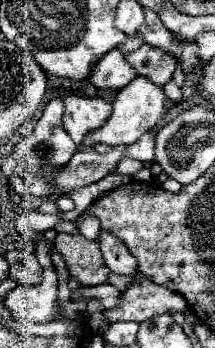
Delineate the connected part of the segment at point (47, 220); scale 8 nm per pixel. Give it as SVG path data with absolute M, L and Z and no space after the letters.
M28 211L26 213L26 219L28 219L30 227L34 231L38 231L38 233L44 233L46 229L52 229L54 225L62 223L62 217L58 217L58 215L42 215L38 211Z

